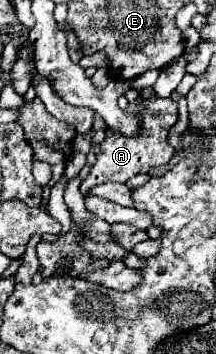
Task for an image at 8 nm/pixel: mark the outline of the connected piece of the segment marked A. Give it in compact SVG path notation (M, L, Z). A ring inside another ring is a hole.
M138 98L136 104L128 104L128 108L124 110L128 114L134 114L140 120L140 130L136 136L124 136L116 130L106 130L106 138L100 146L100 154L96 156L96 162L90 168L88 178L82 182L80 190L86 196L88 188L96 186L96 184L104 184L104 182L126 182L128 178L140 174L140 172L150 172L156 170L164 164L170 162L170 158L174 156L174 148L168 144L168 134L170 128L178 122L178 106L172 98L152 98L152 100L144 100Z

